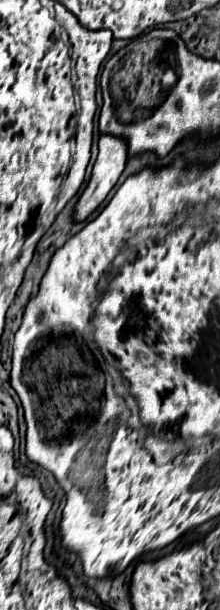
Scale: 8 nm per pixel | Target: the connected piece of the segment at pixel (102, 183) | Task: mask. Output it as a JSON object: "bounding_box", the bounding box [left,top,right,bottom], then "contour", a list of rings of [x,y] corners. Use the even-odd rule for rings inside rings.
{"bounding_box":[73,135,127,221],"contour":[[[101,135],[91,179],[73,209],[73,221],[85,221],[109,195],[127,163],[127,143],[113,135]]]}

